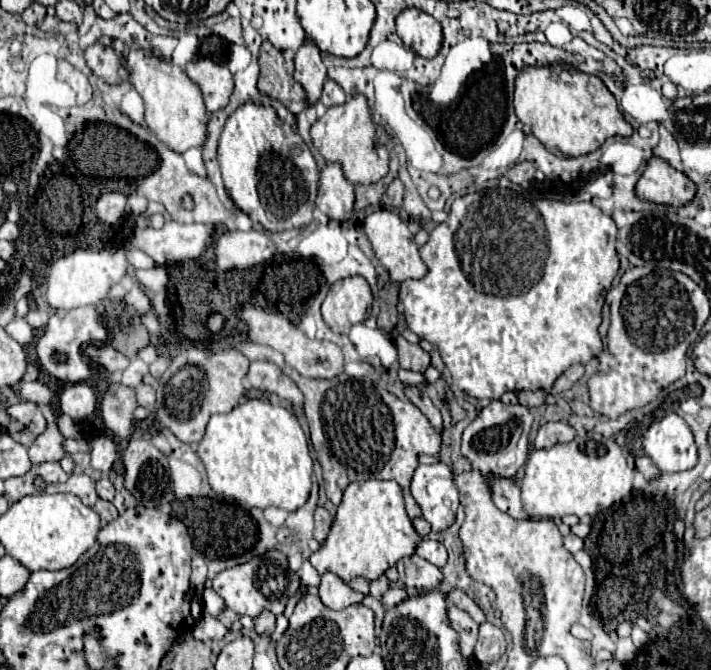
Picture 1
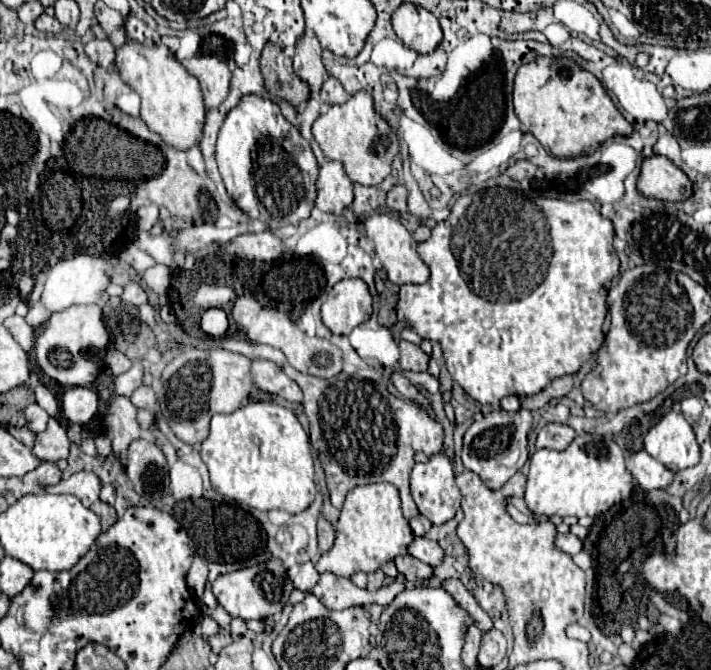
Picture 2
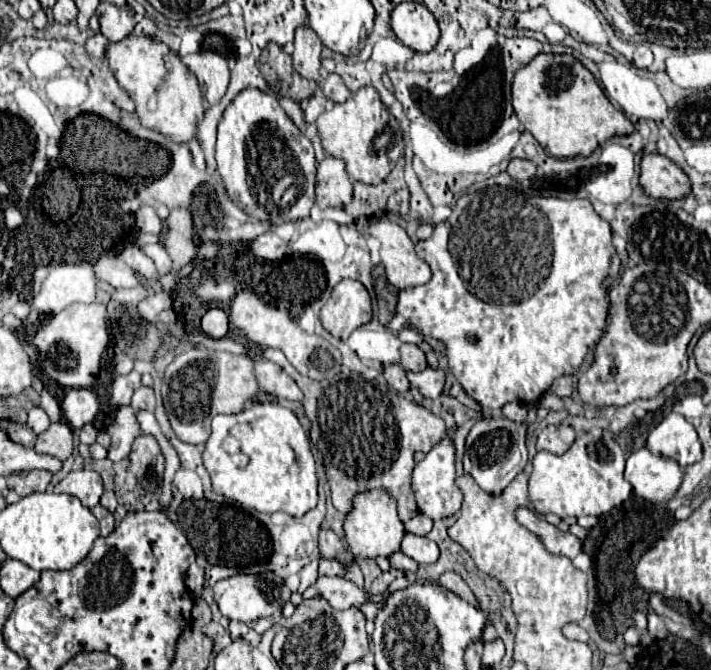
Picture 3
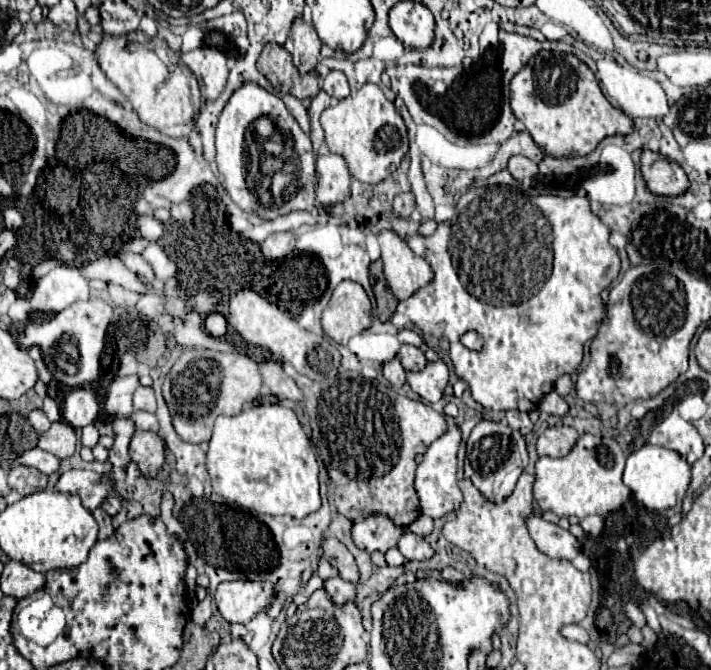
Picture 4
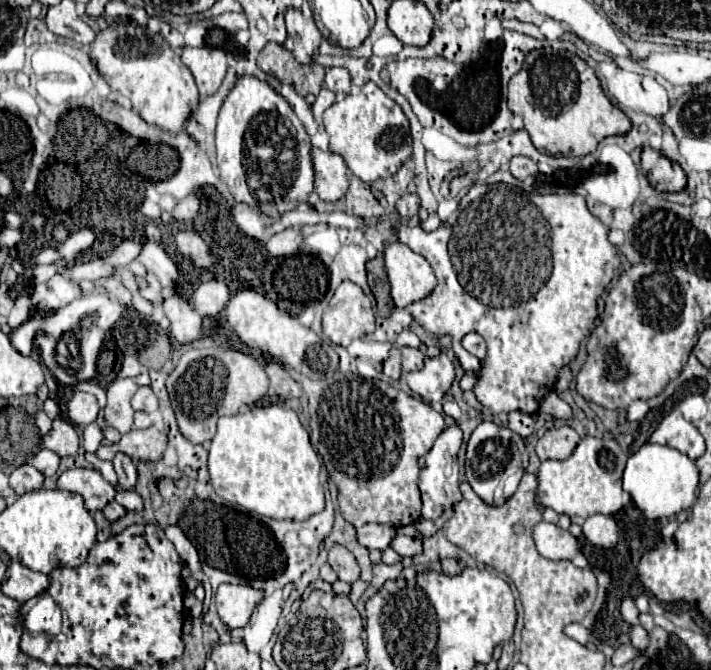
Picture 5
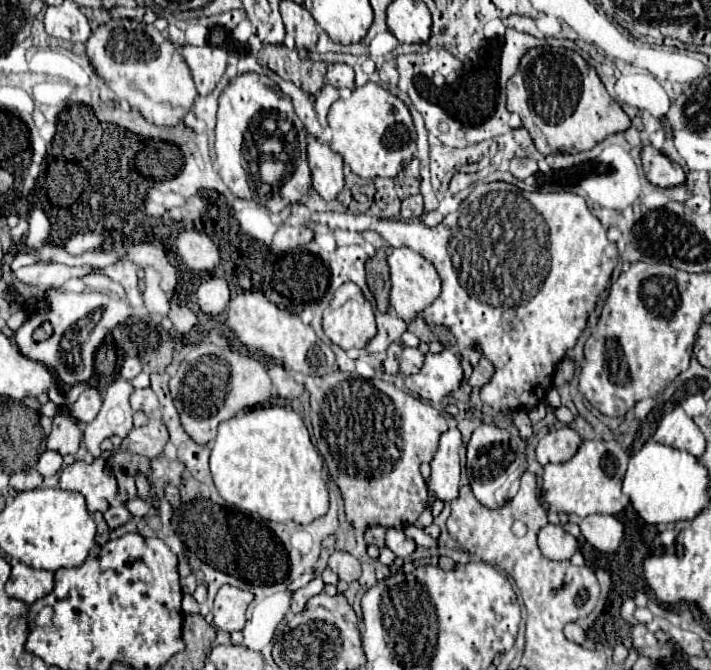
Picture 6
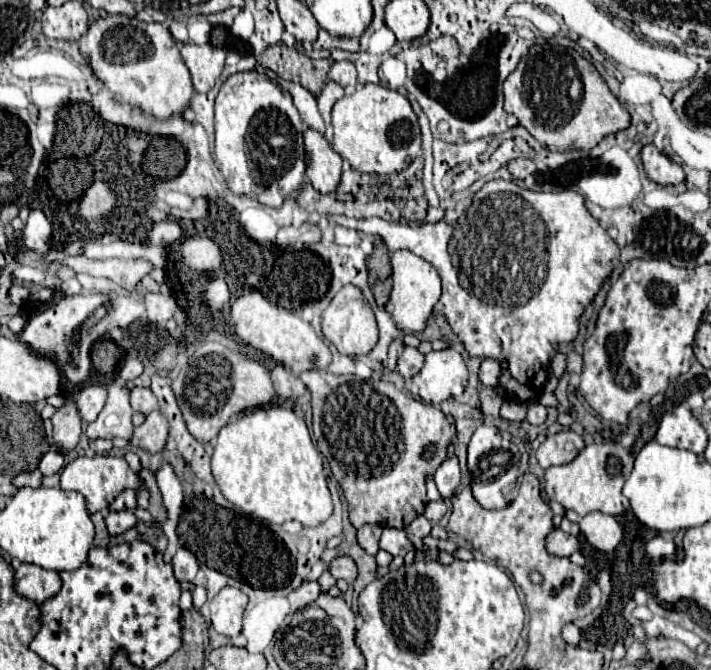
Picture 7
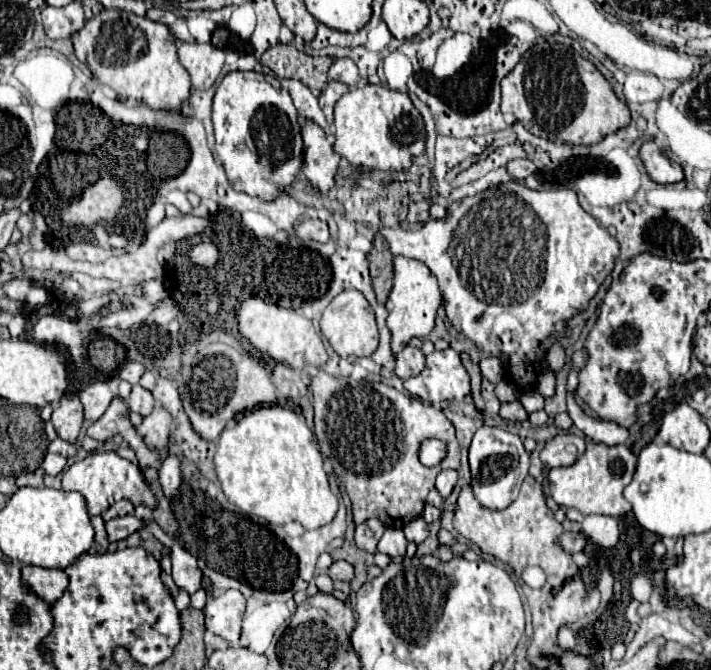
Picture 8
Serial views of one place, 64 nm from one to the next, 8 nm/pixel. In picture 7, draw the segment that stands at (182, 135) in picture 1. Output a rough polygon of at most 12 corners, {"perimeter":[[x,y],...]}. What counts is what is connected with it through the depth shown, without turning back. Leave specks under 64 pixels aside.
{"perimeter":[[90,24],[80,52],[118,100],[158,120],[194,94],[162,24]]}

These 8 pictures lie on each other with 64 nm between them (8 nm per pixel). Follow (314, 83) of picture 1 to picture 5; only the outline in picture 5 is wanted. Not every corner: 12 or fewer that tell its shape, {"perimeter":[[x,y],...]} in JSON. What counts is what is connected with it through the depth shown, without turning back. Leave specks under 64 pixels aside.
{"perimeter":[[300,10],[286,14],[298,64],[314,62],[322,34]]}

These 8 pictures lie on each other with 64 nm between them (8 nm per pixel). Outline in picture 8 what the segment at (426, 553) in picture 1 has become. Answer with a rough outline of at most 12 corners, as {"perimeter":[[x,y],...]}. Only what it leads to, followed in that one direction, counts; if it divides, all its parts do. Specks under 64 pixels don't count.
{"perimeter":[[386,528],[378,550],[390,558],[406,554],[406,538],[400,528]]}

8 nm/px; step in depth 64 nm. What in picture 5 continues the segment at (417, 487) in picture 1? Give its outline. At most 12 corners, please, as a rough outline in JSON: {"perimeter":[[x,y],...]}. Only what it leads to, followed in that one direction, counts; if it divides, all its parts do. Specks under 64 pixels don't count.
{"perimeter":[[450,424],[428,450],[418,482],[422,518],[462,498],[456,460],[462,430]]}

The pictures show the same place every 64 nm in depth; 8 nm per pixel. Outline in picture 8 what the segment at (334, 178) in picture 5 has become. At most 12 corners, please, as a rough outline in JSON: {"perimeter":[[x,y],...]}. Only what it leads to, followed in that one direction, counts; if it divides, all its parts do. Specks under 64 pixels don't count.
{"perimeter":[[304,122],[306,178],[322,194],[334,186],[340,156],[314,122]]}

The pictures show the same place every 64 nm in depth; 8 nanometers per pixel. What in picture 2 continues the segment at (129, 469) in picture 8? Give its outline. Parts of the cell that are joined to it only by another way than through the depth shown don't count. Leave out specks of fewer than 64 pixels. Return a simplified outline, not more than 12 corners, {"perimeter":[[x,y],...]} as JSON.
{"perimeter":[[76,472],[46,490],[74,494],[92,506],[100,494],[94,472]]}

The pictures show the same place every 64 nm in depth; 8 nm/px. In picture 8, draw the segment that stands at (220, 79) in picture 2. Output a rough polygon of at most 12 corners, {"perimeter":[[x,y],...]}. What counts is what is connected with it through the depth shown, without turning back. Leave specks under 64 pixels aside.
{"perimeter":[[182,42],[178,56],[192,88],[208,90],[224,66],[224,50]]}

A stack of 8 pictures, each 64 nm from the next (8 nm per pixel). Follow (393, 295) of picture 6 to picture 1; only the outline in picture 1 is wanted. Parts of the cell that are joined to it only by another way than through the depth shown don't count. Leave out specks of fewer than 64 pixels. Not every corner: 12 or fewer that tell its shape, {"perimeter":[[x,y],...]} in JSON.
{"perimeter":[[388,210],[366,216],[364,230],[390,280],[422,278],[414,234]]}

